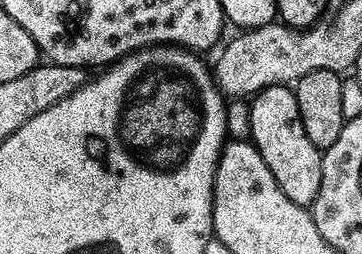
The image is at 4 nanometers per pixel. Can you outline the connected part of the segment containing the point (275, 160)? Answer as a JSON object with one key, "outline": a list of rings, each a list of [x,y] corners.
{"outline":[[[284,85],[259,90],[249,103],[249,112],[249,141],[253,142],[260,152],[264,164],[268,164],[276,184],[280,184],[288,200],[292,200],[298,206],[309,207],[318,194],[322,155],[319,147],[314,146],[304,132],[300,108],[296,104],[293,89],[289,85]]]}

